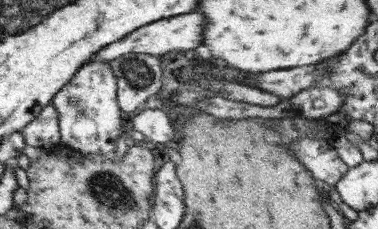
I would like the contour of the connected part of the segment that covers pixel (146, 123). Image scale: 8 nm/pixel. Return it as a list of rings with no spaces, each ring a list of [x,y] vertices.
[[[143,109],[134,117],[134,129],[157,145],[164,145],[177,137],[177,127],[171,114],[163,109]]]

